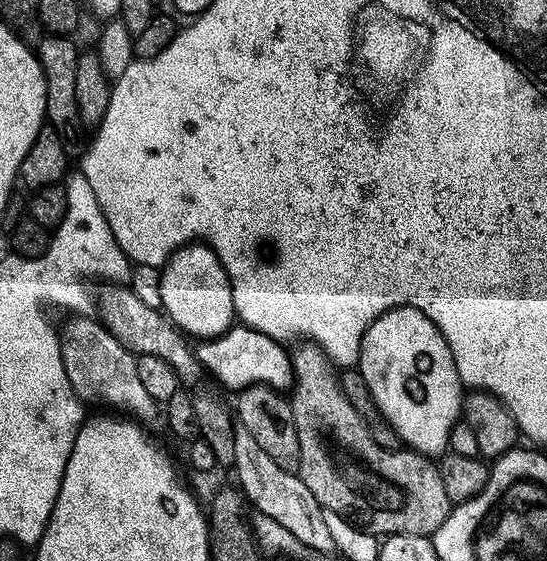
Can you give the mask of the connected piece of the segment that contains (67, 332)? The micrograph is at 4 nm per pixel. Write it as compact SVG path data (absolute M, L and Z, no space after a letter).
M74 317L70 324L60 331L62 344L62 360L64 369L68 373L68 381L72 389L78 394L83 404L103 403L103 408L113 409L118 413L125 413L138 421L159 418L160 404L148 397L136 373L137 358L97 318Z

